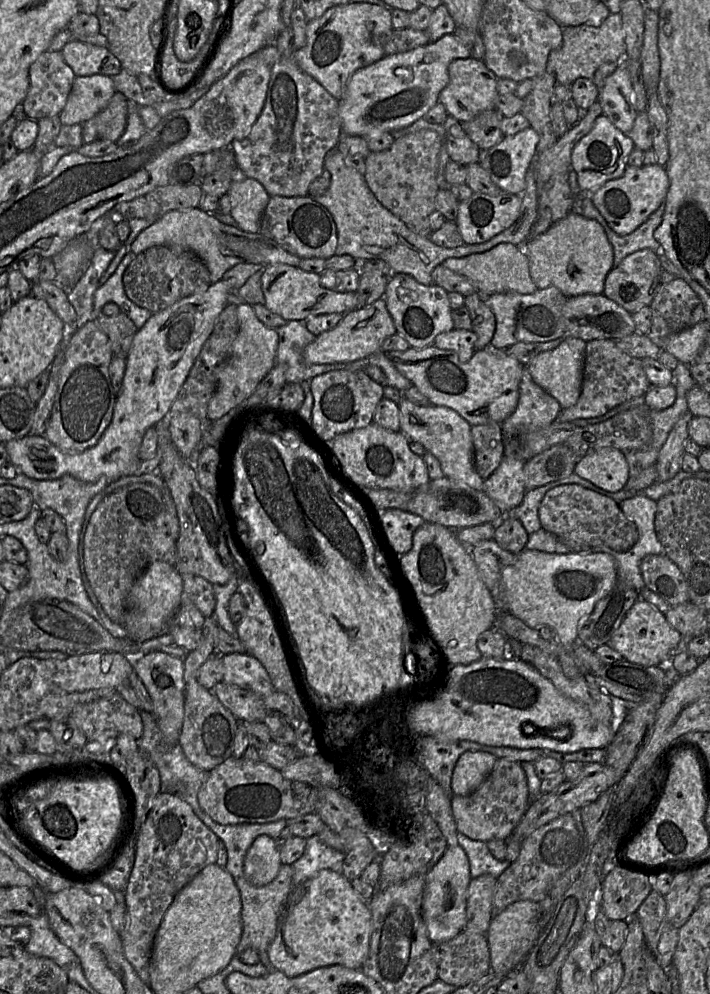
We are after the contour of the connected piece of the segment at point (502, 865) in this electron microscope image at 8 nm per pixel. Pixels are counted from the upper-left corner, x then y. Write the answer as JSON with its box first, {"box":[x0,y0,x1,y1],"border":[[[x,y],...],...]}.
{"box":[457,832,511,878],"border":[[[460,832],[457,833],[457,840],[468,857],[471,878],[483,874],[498,878],[511,864],[506,859],[501,861],[494,858],[486,842],[472,840]]]}

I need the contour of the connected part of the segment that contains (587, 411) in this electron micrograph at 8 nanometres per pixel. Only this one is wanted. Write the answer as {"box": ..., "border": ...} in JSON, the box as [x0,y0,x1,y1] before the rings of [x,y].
{"box":[556,339,651,422],"border":[[[597,339],[586,343],[581,394],[577,403],[561,409],[556,421],[570,422],[575,419],[602,416],[612,408],[645,395],[651,387],[645,374],[642,359],[631,357],[620,350],[611,339]]]}

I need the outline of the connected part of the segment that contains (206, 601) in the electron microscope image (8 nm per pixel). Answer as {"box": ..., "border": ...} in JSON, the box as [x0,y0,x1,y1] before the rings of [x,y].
{"box":[181,573,216,618],"border":[[[181,573],[181,577],[183,580],[181,605],[194,604],[205,618],[213,617],[216,606],[213,584],[191,573]]]}

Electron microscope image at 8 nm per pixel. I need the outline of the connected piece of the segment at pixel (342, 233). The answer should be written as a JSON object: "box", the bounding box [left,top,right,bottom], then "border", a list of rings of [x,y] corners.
{"box":[313,146,538,285],"border":[[[337,146],[329,150],[324,159],[324,169],[331,174],[330,186],[324,194],[313,199],[331,213],[336,224],[337,247],[335,255],[350,255],[356,260],[381,259],[390,265],[393,273],[404,273],[412,276],[420,284],[432,285],[432,271],[447,259],[483,253],[501,243],[523,246],[537,218],[538,195],[534,176],[536,163],[532,159],[526,173],[526,189],[522,194],[522,207],[518,219],[509,228],[486,242],[464,243],[456,248],[438,246],[430,240],[430,237],[412,232],[402,220],[378,201],[364,176],[346,165]]]}

